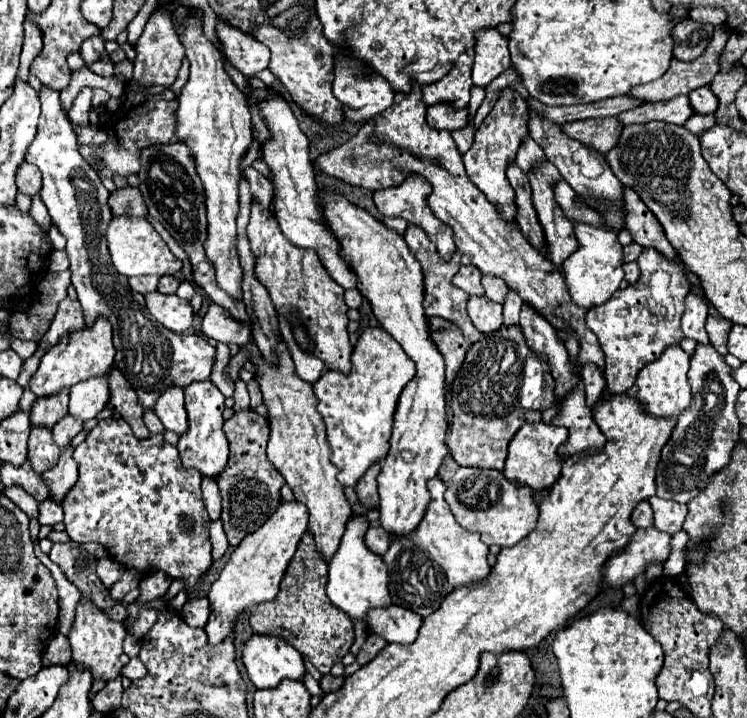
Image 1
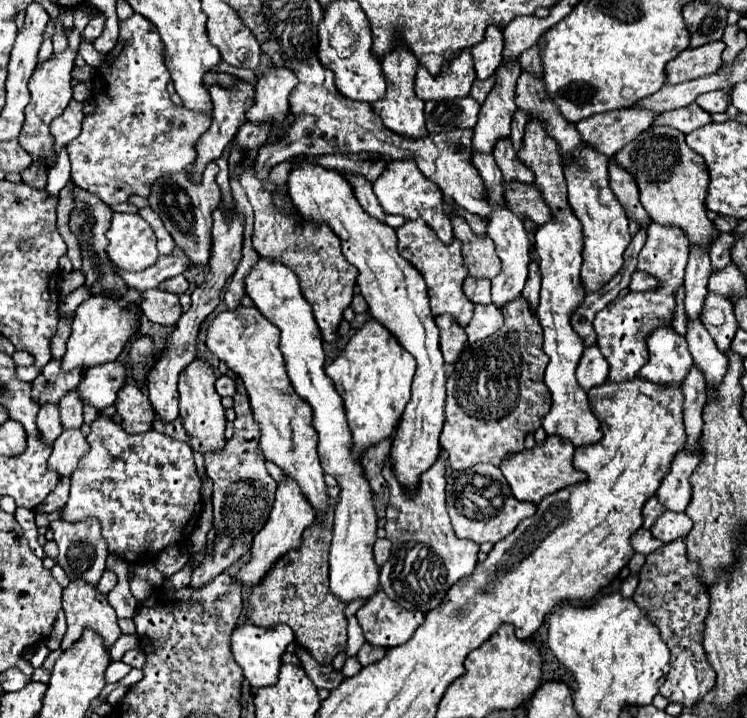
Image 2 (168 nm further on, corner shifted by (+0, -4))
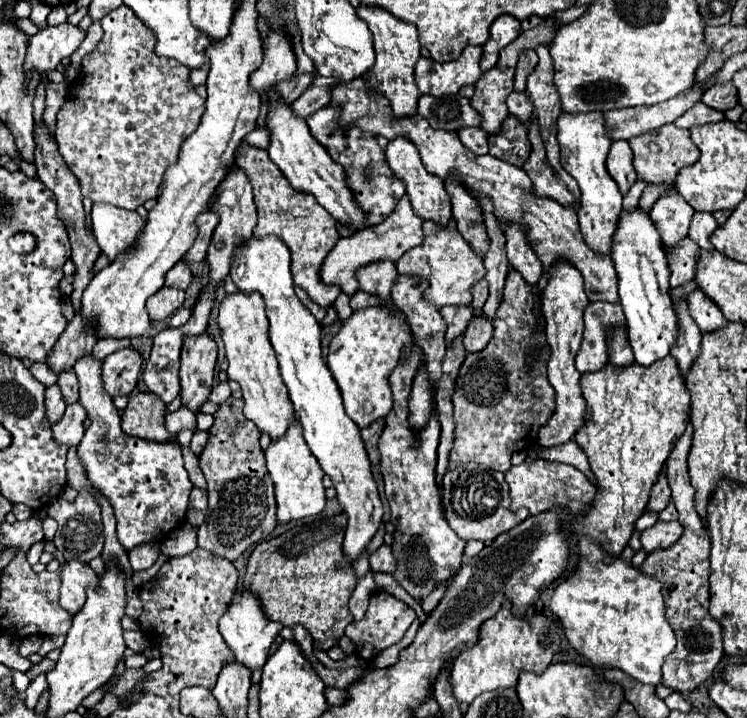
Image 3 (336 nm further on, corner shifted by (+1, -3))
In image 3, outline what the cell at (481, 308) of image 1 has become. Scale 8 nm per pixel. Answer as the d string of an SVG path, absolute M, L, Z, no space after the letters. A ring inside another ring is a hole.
M477 314L467 330L465 330L465 336L463 336L463 346L467 352L477 352L477 350L483 350L487 346L487 342L491 340L493 336L493 324L491 320L483 318L483 314Z

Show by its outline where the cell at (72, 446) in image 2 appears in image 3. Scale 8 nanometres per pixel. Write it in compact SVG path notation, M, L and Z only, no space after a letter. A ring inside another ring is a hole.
M73 402L71 406L67 406L63 418L51 426L53 438L65 446L77 446L85 434L85 418L87 412L83 410L83 406L79 402Z

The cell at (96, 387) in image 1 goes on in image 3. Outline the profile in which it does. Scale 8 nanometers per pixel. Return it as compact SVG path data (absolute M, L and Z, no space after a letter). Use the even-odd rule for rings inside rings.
M133 348L117 350L103 360L103 384L111 396L131 394L143 368L141 352Z

